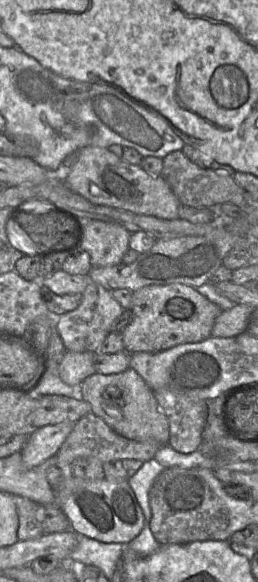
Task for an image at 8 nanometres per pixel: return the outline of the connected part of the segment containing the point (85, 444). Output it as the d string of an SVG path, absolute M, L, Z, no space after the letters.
M92 412L78 420L60 450L55 455L61 478L71 478L72 461L79 457L94 457L102 463L112 460L139 460L147 462L154 458L161 445L155 442L138 442L127 439L113 431L100 417Z

